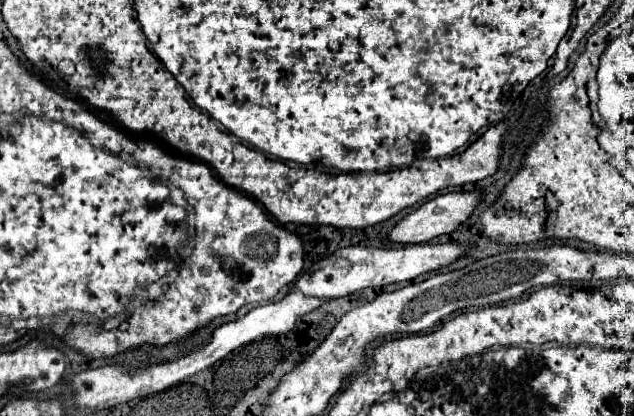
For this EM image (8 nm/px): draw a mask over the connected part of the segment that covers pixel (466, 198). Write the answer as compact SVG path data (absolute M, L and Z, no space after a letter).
M447 193L447 195L439 195L435 199L429 199L427 203L423 203L419 209L411 211L409 215L405 215L387 235L385 239L389 243L399 243L399 245L413 245L413 243L427 243L439 235L451 233L455 231L475 209L475 205L479 203L479 193Z

